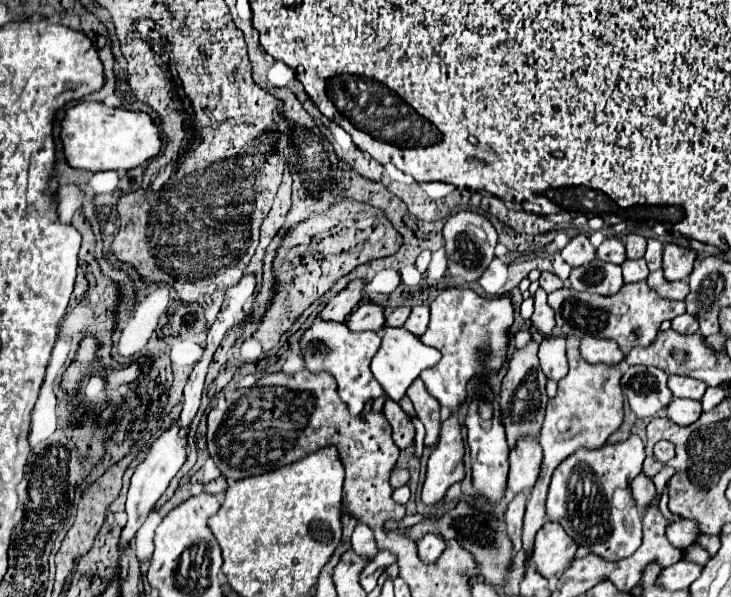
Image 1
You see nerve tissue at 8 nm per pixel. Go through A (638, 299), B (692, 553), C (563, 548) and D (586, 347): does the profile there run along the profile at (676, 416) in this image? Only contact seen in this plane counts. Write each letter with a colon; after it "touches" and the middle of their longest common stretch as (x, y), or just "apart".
A: apart
B: apart
C: apart
D: apart

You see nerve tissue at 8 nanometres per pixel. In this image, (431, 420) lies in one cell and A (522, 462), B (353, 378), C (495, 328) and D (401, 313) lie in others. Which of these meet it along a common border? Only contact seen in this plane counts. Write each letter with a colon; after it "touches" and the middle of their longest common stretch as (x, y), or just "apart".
A: apart
B: apart
C: touches (429, 393)
D: apart

